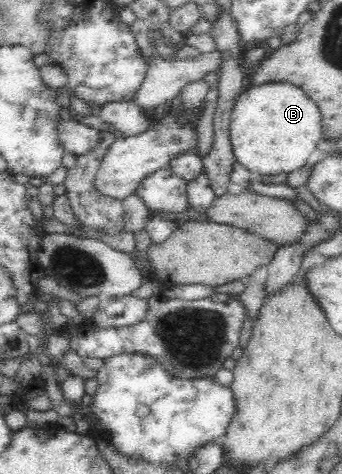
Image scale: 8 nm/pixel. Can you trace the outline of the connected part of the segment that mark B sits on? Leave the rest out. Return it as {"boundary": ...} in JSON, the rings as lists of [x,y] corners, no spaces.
{"boundary":[[[288,82],[246,86],[234,104],[229,123],[229,137],[237,163],[246,167],[257,178],[289,175],[306,165],[316,145],[324,137],[322,116],[318,106],[306,96],[306,92]]]}

